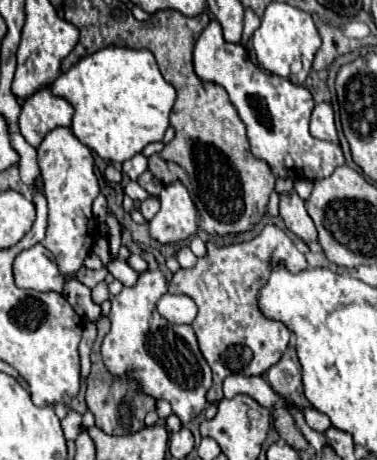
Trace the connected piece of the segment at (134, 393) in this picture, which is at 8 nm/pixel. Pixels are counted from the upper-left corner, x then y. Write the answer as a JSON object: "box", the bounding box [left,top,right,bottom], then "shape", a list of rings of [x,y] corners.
{"box":[86,315,156,435],"shape":[[[102,315],[96,325],[98,325],[98,337],[94,341],[94,347],[92,347],[92,371],[86,379],[86,403],[88,403],[88,409],[94,413],[96,417],[96,425],[108,433],[108,435],[130,435],[130,433],[136,433],[144,427],[144,417],[148,411],[156,409],[156,399],[152,395],[146,395],[140,391],[140,385],[136,383],[136,379],[132,377],[132,373],[124,373],[122,377],[114,377],[102,363],[102,355],[100,355],[100,345],[102,345],[102,339],[104,335],[108,333],[108,317]]]}

